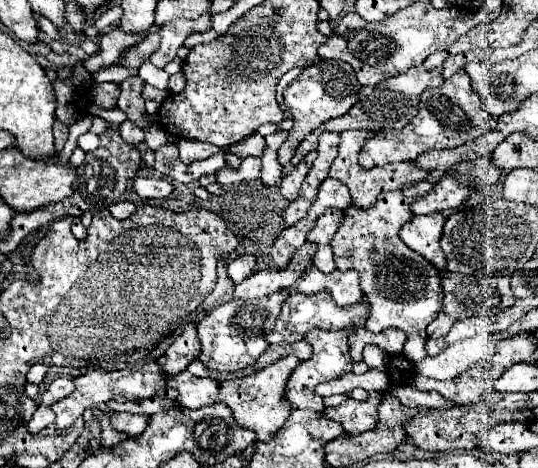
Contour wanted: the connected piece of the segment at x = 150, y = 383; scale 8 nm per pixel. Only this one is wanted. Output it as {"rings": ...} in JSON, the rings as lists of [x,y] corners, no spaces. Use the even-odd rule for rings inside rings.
{"rings":[[[148,362],[144,366],[138,366],[138,370],[124,368],[124,370],[116,370],[116,372],[86,372],[84,376],[78,376],[74,380],[76,382],[76,390],[68,398],[64,398],[64,400],[60,400],[60,402],[56,402],[52,406],[52,410],[56,414],[56,426],[60,430],[70,428],[74,424],[74,420],[80,418],[86,408],[96,408],[98,404],[108,402],[114,396],[124,396],[126,400],[152,398],[156,394],[156,390],[160,388],[162,380],[166,382],[166,378],[168,376],[164,374],[164,370],[162,370],[162,366],[158,362]]]}

